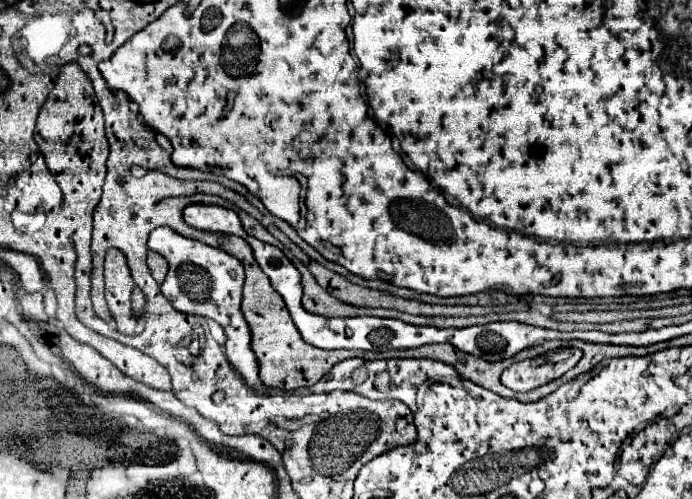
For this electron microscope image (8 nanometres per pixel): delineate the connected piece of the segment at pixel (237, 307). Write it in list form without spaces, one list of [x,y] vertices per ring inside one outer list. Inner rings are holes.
[[[169,227],[155,229],[149,235],[147,245],[151,251],[163,255],[169,263],[169,273],[165,281],[161,283],[161,293],[169,299],[169,303],[181,313],[201,315],[201,317],[217,321],[227,335],[227,341],[223,347],[225,347],[225,355],[229,363],[255,391],[267,391],[259,379],[255,355],[251,353],[249,325],[241,315],[241,289],[245,281],[243,265],[235,257],[227,255],[225,251],[207,247],[205,243],[195,241],[195,239],[187,239]]]

